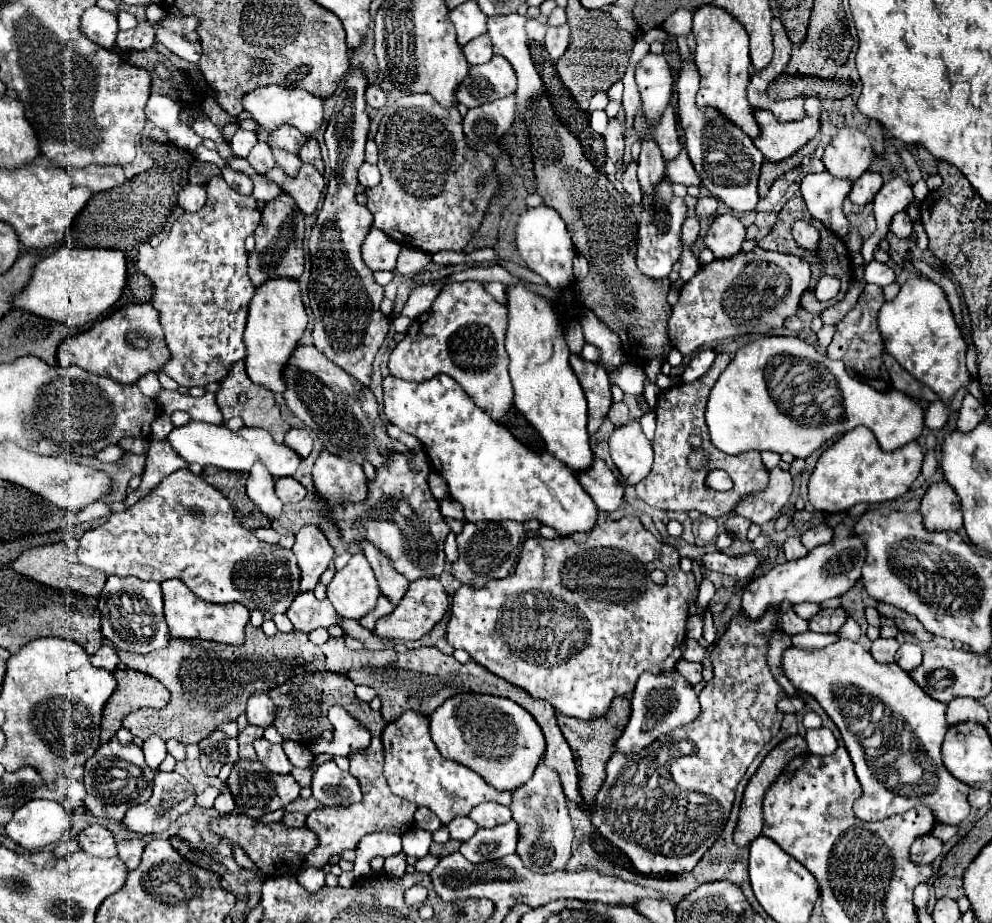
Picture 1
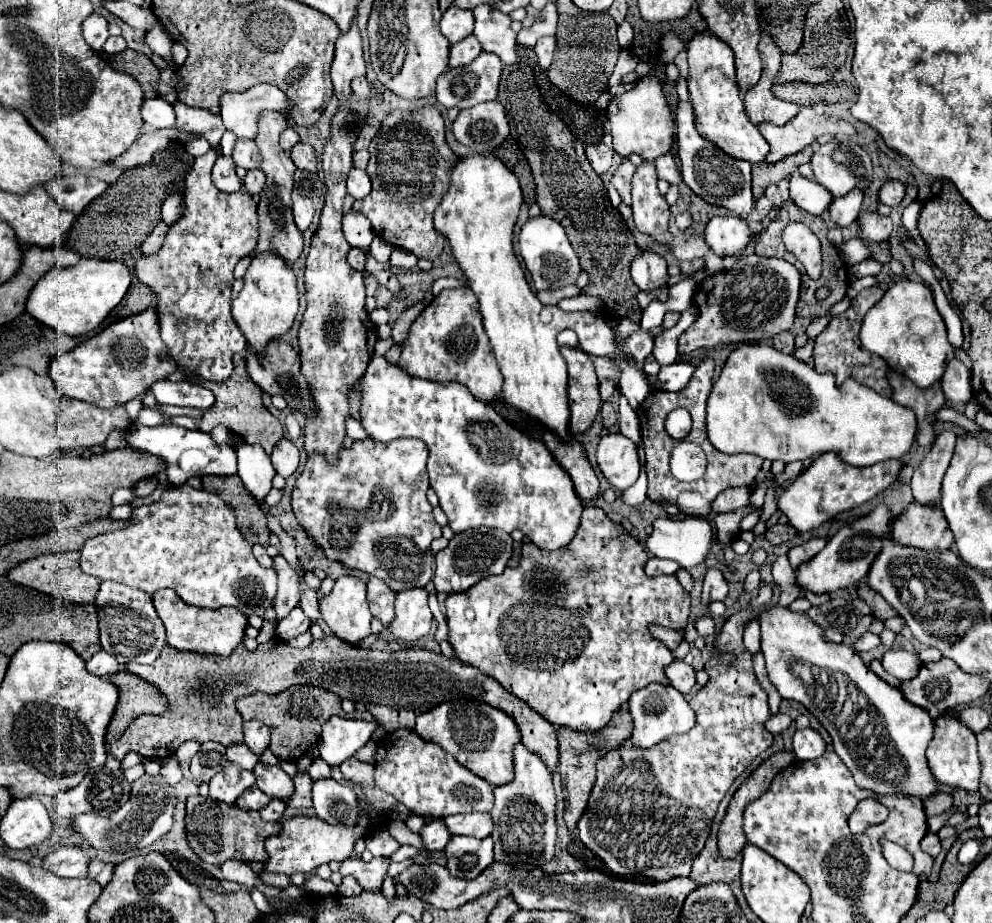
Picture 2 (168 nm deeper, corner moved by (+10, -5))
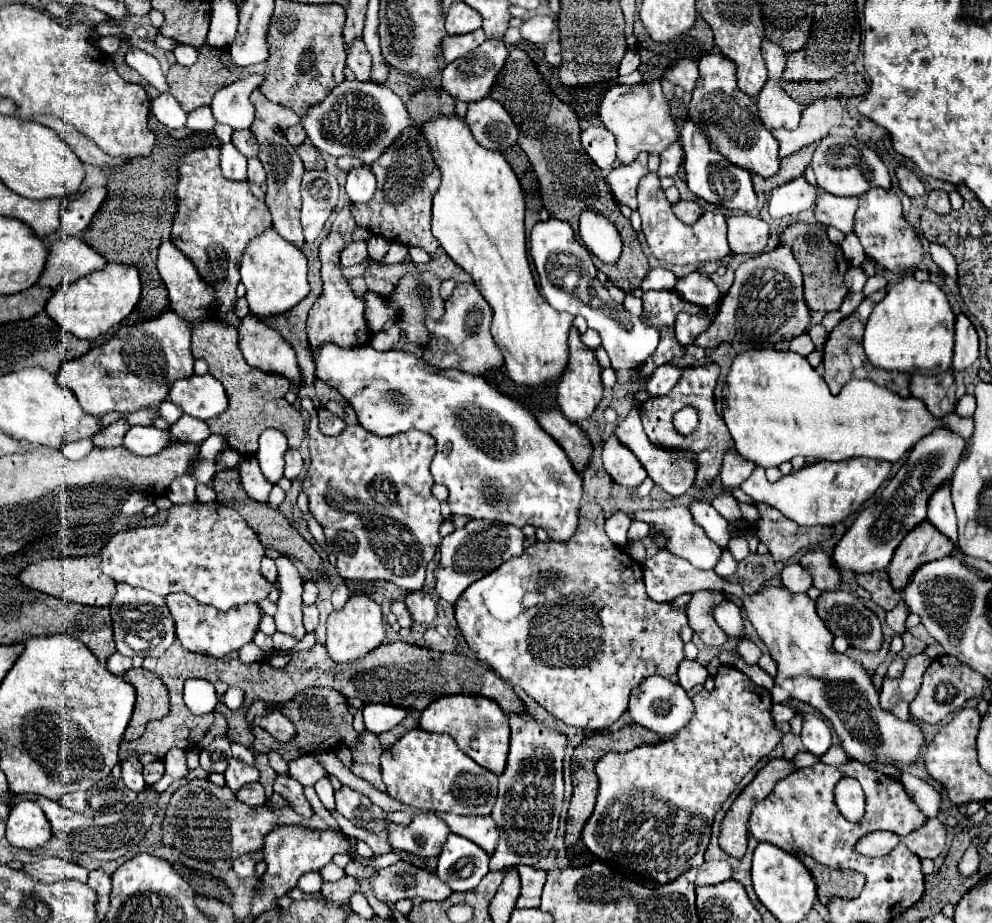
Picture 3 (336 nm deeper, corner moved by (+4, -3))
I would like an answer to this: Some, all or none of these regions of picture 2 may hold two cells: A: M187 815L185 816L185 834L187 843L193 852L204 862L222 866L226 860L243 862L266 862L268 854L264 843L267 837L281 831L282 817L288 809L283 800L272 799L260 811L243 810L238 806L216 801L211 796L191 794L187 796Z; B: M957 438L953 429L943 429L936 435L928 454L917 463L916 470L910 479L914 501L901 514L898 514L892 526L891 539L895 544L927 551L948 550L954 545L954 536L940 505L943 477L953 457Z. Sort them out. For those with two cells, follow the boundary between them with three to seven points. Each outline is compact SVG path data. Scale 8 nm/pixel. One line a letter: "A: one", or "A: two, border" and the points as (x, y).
A: two, border (259, 811), (258, 814), (265, 821), (280, 821)
B: two, border (914, 501), (927, 505), (939, 507)

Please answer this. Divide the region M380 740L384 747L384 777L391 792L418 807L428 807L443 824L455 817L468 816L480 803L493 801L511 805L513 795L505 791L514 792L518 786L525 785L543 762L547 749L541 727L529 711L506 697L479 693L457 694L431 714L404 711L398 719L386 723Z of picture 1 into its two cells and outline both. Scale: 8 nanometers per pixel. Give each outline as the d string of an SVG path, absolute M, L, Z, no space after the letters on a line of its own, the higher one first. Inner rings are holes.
M457 694L428 714L428 719L441 756L465 765L497 791L514 792L525 785L545 757L547 744L541 727L529 711L506 697Z
M404 711L398 719L386 723L380 740L384 747L384 777L391 792L418 807L428 807L443 824L450 823L455 817L468 816L480 803L493 801L511 805L513 802L511 793L493 789L465 765L441 756L431 737L430 721L425 712Z

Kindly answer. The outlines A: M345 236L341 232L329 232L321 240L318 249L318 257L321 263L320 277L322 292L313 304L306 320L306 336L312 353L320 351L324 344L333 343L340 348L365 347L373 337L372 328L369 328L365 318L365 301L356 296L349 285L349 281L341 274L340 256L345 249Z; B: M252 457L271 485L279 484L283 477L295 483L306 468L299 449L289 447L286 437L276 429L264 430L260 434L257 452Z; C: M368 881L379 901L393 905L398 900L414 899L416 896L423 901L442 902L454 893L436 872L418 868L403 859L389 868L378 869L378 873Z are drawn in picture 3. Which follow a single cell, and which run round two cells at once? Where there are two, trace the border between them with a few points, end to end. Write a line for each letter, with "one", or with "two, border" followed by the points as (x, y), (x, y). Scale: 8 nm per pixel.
A: one
B: two, border (289, 447), (283, 454), (284, 476)
C: one

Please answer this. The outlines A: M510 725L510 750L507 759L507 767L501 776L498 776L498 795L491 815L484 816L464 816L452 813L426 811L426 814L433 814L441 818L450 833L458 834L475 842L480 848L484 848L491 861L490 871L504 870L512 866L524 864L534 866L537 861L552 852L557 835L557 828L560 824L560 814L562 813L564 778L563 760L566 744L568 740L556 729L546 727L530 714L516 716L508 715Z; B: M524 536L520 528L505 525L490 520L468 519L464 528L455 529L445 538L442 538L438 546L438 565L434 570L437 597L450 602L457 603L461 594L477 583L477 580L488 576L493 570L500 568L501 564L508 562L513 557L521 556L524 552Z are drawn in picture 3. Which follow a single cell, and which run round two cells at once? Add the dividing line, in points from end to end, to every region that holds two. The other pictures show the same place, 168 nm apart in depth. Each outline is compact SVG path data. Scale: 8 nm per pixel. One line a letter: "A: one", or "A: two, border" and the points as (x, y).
A: two, border (490, 815), (499, 833), (497, 845), (492, 855)
B: one

